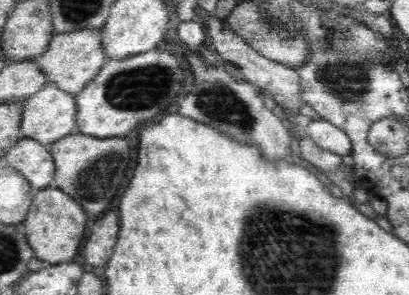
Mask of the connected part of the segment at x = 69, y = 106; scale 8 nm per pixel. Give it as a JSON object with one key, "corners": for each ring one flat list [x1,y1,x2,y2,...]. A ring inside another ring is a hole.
{"corners":[[47,81,38,93,34,93,21,102,22,113,19,134,21,138,30,138,30,140,35,140,41,145,51,145,72,133,76,134,78,129,75,116,77,112,75,97,76,94,65,93,55,87,51,81]]}

